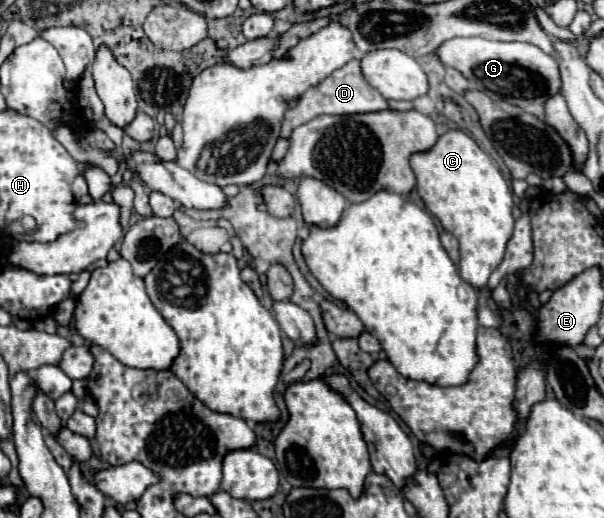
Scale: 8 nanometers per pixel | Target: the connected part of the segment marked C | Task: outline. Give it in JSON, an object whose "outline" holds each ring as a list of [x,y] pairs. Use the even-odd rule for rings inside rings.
{"outline":[[[448,130],[430,150],[414,152],[410,166],[425,208],[460,244],[460,276],[476,288],[486,286],[488,276],[502,262],[506,242],[514,232],[512,190],[498,166],[462,130]]]}

